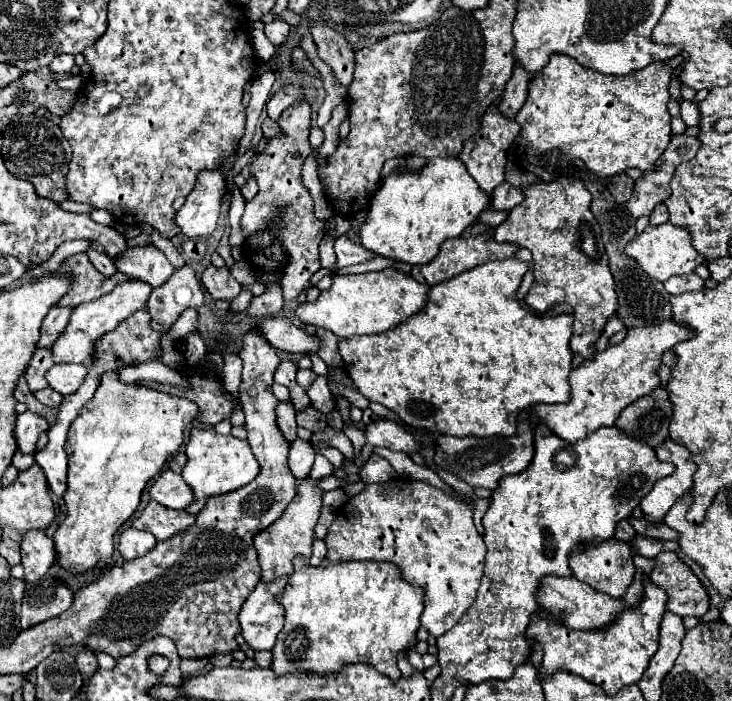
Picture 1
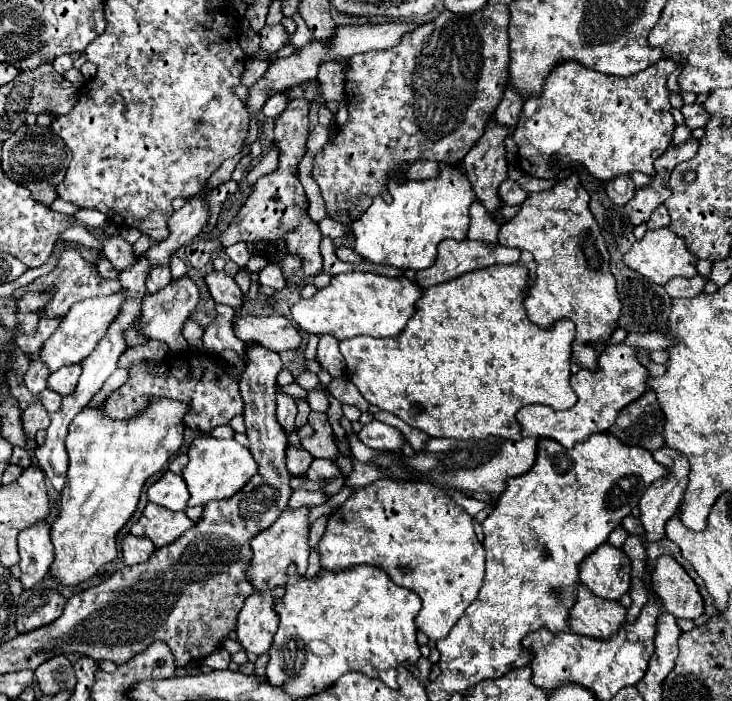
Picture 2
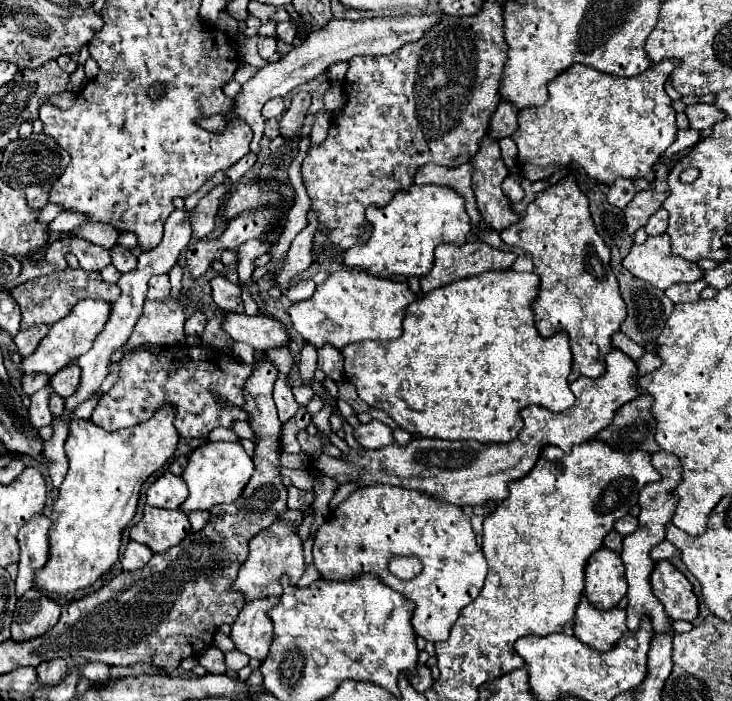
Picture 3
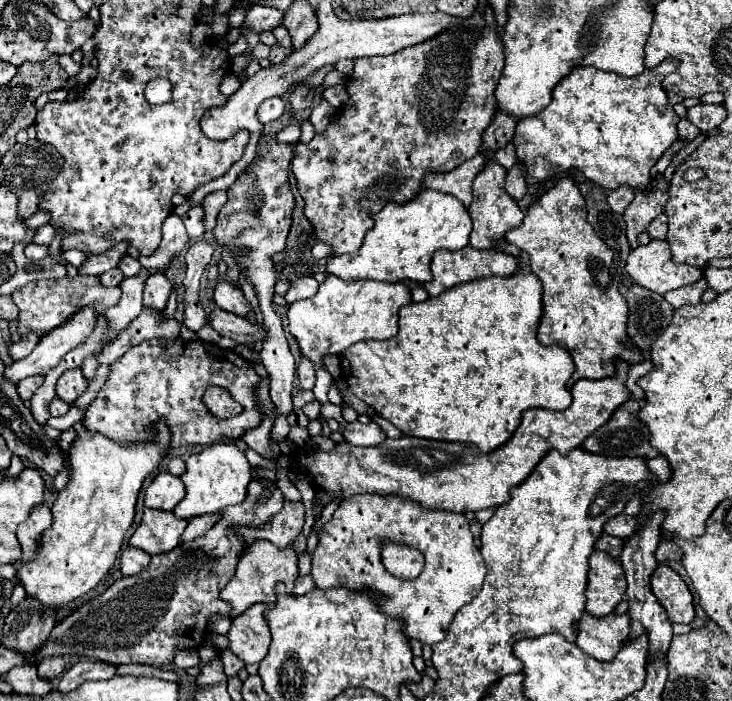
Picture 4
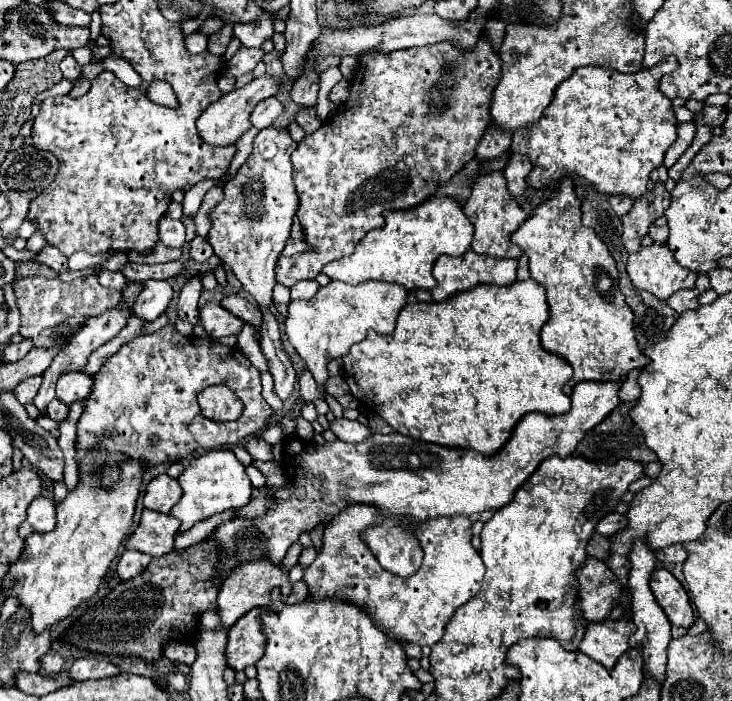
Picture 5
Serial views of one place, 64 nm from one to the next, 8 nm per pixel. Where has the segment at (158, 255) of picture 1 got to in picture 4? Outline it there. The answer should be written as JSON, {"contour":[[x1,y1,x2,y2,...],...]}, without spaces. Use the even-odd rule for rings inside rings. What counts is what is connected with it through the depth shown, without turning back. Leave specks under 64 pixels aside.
{"contour":[[152,274,144,282,142,306,152,308,152,310,164,310,170,292,172,292,172,284,166,280,166,276,164,274]]}

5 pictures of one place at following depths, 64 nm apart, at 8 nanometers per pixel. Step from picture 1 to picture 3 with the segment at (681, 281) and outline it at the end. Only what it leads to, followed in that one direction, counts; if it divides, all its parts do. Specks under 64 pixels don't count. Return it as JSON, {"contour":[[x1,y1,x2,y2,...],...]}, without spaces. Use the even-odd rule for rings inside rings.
{"contour":[[700,278,692,284,674,284,674,288,668,288,664,294,674,302,674,304,680,304,680,302,696,302,700,300,700,292,706,288,706,282]]}

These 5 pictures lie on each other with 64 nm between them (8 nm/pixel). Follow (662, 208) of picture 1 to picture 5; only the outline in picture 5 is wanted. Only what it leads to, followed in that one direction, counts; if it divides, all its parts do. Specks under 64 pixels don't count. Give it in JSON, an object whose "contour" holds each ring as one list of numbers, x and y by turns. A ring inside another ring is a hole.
{"contour":[[664,216,658,218,658,220,652,224,648,236,650,236,654,242,658,242,658,244,664,244,664,242,666,242,666,238,668,238,668,224,666,224,666,218,664,218]]}

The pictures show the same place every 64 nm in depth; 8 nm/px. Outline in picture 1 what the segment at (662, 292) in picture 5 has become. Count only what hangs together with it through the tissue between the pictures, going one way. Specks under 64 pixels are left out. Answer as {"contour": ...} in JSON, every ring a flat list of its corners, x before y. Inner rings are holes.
{"contour":[[666,222,662,226,648,226,642,234,638,234,632,242,628,242,628,248,624,248,626,256,630,256,650,278,666,282,674,274,690,274,698,264,704,262,704,258,692,248,690,236,686,228,676,228,674,224]]}

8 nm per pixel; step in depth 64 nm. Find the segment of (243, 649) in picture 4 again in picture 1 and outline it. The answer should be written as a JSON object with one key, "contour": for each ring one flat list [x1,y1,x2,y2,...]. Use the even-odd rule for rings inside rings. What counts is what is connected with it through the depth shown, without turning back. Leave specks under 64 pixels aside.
{"contour":[[286,578,272,584,258,584,238,614,242,636,252,650,270,650,280,634,284,608,280,608,276,594,284,584]]}

